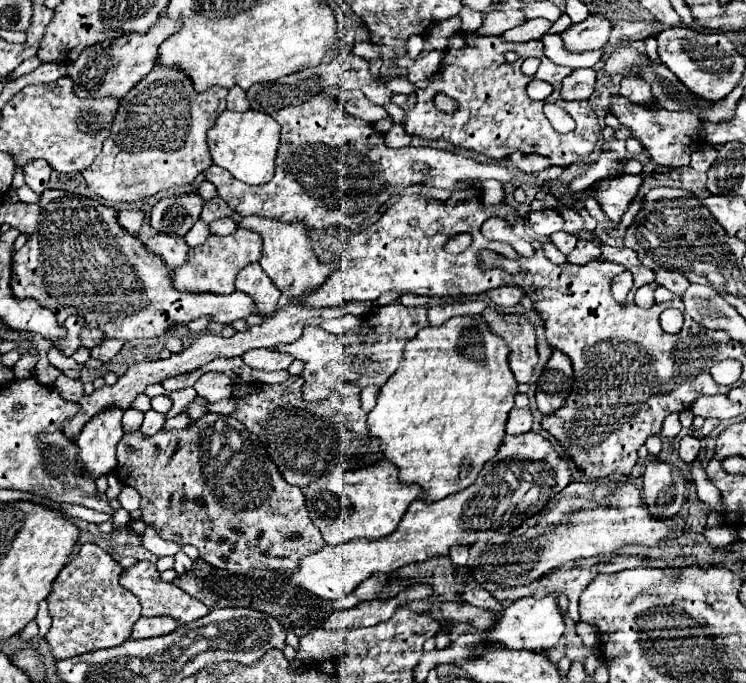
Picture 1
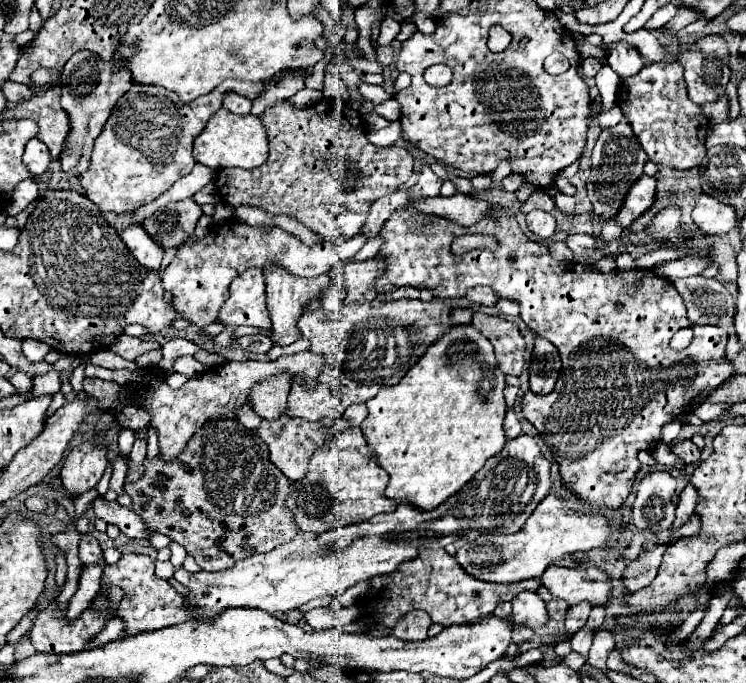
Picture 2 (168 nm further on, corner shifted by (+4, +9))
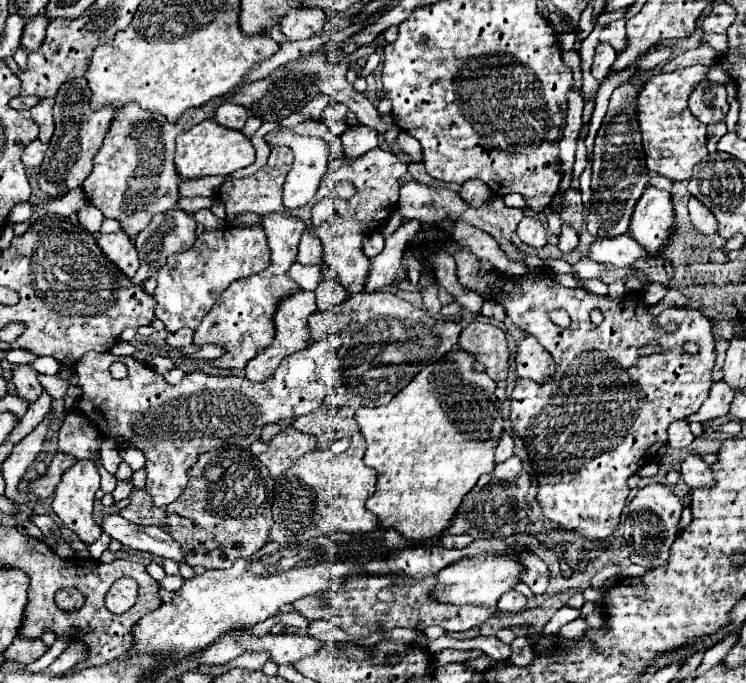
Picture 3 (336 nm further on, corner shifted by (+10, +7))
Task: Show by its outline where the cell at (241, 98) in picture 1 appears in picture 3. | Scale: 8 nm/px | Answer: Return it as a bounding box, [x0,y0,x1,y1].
[215,103,247,129]

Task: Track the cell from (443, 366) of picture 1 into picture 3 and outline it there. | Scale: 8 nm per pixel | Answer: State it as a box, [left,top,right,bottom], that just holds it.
[355,351,503,543]

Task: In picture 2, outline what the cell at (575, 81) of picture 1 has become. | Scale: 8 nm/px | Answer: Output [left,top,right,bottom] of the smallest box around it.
[581,57,601,79]

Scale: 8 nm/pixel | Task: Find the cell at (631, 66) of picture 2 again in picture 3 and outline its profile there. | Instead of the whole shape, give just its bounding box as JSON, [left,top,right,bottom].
[601,19,625,53]

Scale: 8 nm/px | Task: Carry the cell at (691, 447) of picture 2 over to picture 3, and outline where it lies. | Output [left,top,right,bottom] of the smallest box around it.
[681,455,715,489]

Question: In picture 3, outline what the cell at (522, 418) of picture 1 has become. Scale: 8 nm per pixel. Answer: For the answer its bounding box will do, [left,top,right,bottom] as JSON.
[495,433,513,463]

